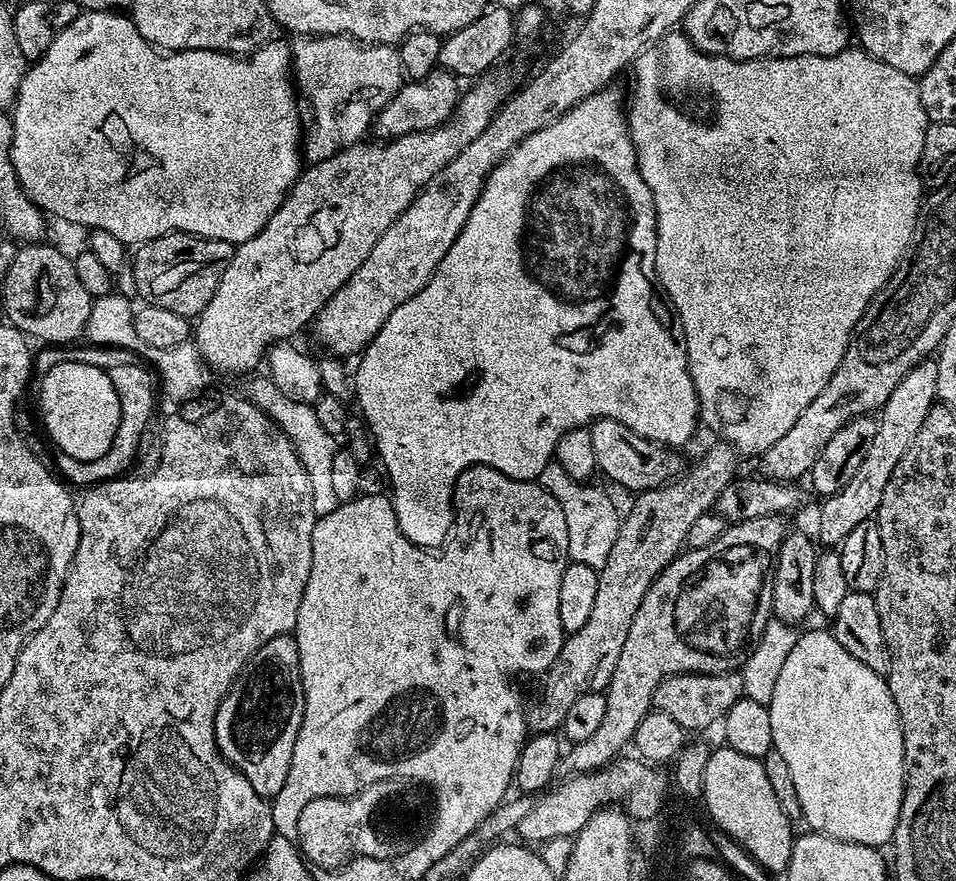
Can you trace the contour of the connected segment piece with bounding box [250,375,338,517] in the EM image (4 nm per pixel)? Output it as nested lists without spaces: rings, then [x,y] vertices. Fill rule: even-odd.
[[[264,376],[251,377],[252,393],[250,399],[254,406],[272,417],[272,421],[290,438],[294,450],[298,454],[298,462],[302,462],[302,470],[306,470],[306,478],[310,480],[310,498],[314,502],[317,517],[330,514],[336,508],[338,501],[334,498],[331,472],[334,454],[338,451],[337,437],[326,434],[326,430],[318,423],[318,414],[311,404],[294,402],[294,398],[286,398],[283,387],[279,383],[267,380]]]

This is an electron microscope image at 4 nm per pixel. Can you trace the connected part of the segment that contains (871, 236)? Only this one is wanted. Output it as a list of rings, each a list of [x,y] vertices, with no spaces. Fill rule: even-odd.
[[[672,30],[672,44],[664,44],[664,48],[672,48],[672,64],[660,64],[660,60],[656,60],[656,56],[652,56],[652,51],[648,47],[636,57],[634,67],[644,74],[646,86],[630,88],[632,101],[629,99],[626,104],[628,133],[636,151],[636,165],[642,174],[642,182],[646,182],[646,186],[650,186],[650,194],[654,198],[656,279],[684,335],[688,351],[688,369],[690,370],[690,378],[694,382],[694,390],[700,399],[699,419],[702,421],[703,427],[705,424],[716,435],[716,438],[735,448],[741,457],[759,458],[766,450],[770,450],[770,446],[774,446],[774,442],[778,442],[778,438],[782,438],[782,434],[786,434],[786,430],[790,430],[790,426],[794,426],[794,422],[798,422],[798,414],[802,414],[802,410],[806,410],[806,406],[810,406],[810,402],[814,402],[814,398],[818,398],[818,394],[822,394],[826,382],[830,382],[830,374],[834,374],[834,370],[838,370],[838,362],[842,362],[842,354],[846,354],[846,346],[850,342],[852,331],[855,330],[856,324],[868,308],[869,302],[876,297],[876,292],[892,277],[894,270],[900,265],[900,259],[904,257],[904,251],[908,249],[908,243],[914,234],[916,216],[920,212],[922,203],[922,191],[920,192],[922,181],[918,169],[922,154],[922,142],[926,138],[926,130],[930,121],[922,106],[917,77],[902,74],[902,70],[894,70],[894,66],[886,66],[886,62],[876,60],[863,50],[855,50],[856,52],[845,50],[836,56],[785,56],[766,60],[732,60],[728,56],[708,56],[704,52],[699,52],[680,30]],[[660,68],[664,68],[664,72],[668,72],[668,76],[672,76],[672,80],[668,80],[668,88],[676,88],[676,84],[680,84],[680,88],[684,88],[684,92],[688,92],[688,96],[696,96],[696,100],[700,100],[700,96],[704,96],[704,108],[712,108],[710,123],[700,124],[700,120],[688,120],[688,116],[676,116],[676,112],[672,112],[672,108],[668,108],[668,104],[664,104],[664,100],[660,100],[660,96],[656,96],[656,92],[660,92],[660,88],[656,88],[656,84],[660,84]]]

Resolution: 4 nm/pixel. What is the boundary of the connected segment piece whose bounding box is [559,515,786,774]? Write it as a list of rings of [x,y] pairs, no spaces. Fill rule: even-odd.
[[[772,515],[764,518],[750,518],[741,524],[728,524],[724,533],[710,546],[688,548],[660,571],[660,576],[646,590],[634,622],[630,622],[630,634],[626,634],[626,643],[618,657],[618,666],[614,666],[614,678],[610,678],[604,692],[606,698],[606,715],[602,723],[594,729],[594,734],[586,742],[571,745],[563,753],[559,771],[564,774],[596,772],[611,764],[621,755],[625,747],[631,745],[634,730],[638,722],[646,718],[652,708],[654,690],[666,678],[678,674],[718,674],[734,672],[744,667],[748,654],[752,650],[754,638],[766,630],[772,615],[772,583],[778,550],[786,535],[785,517]]]

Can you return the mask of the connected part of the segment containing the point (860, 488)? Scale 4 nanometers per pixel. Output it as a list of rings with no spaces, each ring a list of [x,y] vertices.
[[[925,358],[913,366],[910,371],[894,386],[894,394],[886,398],[884,405],[878,409],[875,417],[876,429],[874,439],[866,450],[866,458],[854,470],[854,478],[838,490],[838,494],[827,497],[820,508],[820,521],[816,524],[815,535],[820,535],[819,543],[824,546],[839,546],[862,522],[875,517],[878,506],[882,502],[882,494],[886,491],[886,482],[890,482],[890,474],[894,474],[894,466],[902,462],[902,454],[912,444],[912,439],[922,428],[922,422],[928,411],[937,403],[936,387],[938,386],[938,366],[936,360]]]

